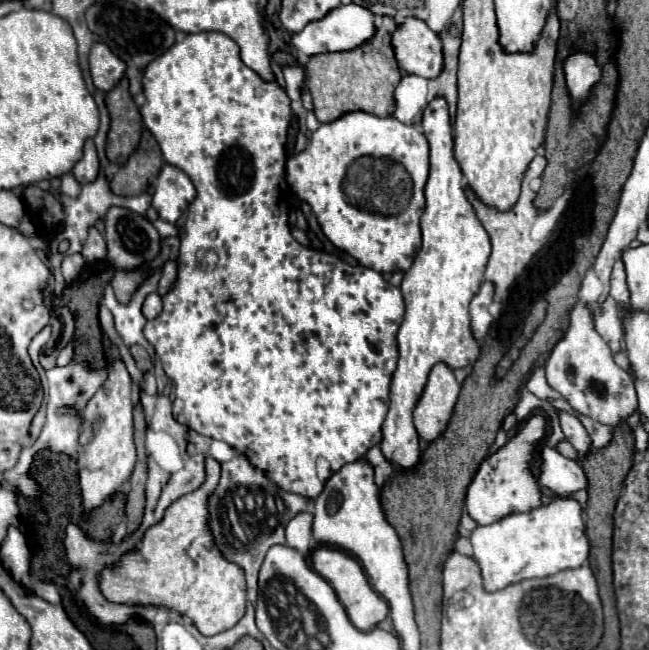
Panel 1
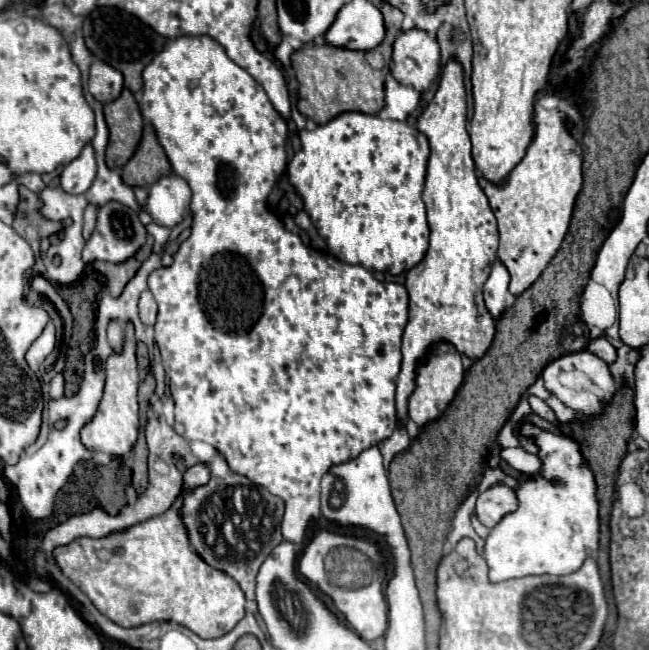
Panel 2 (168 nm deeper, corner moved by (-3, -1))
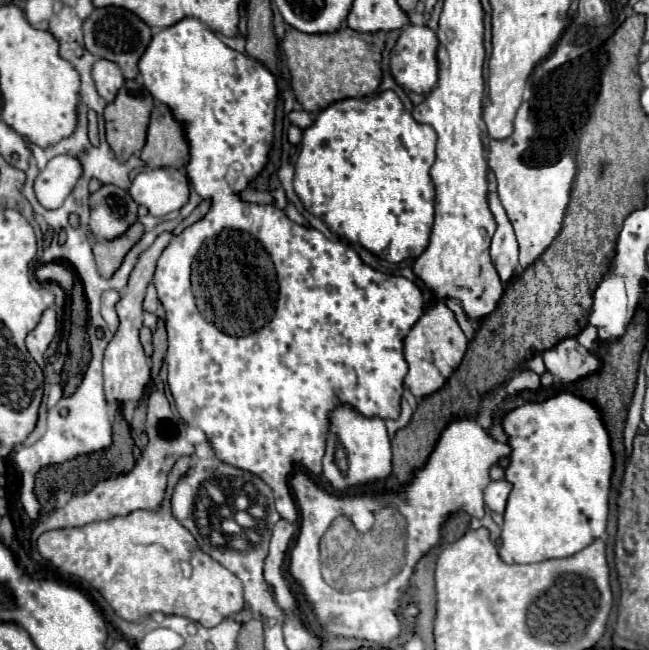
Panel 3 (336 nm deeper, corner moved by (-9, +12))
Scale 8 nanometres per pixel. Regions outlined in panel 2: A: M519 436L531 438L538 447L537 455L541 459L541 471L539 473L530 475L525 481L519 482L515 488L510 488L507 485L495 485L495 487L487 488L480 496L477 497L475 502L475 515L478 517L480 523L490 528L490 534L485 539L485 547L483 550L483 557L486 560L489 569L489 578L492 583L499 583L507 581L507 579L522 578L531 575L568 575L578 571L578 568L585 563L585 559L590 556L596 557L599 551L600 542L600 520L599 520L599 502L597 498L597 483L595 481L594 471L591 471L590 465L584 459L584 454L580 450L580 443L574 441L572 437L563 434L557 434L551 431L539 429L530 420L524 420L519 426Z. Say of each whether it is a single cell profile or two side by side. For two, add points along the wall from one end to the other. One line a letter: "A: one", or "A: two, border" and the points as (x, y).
A: two, border (515, 488), (514, 495), (517, 499), (517, 505), (490, 530)

